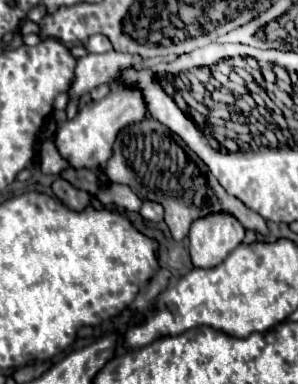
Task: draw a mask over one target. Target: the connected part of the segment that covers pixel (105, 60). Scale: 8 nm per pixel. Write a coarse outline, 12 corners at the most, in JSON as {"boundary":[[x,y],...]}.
{"boundary":[[116,50],[78,58],[70,88],[68,120],[78,100],[100,84],[108,84],[128,68],[132,54]]}

